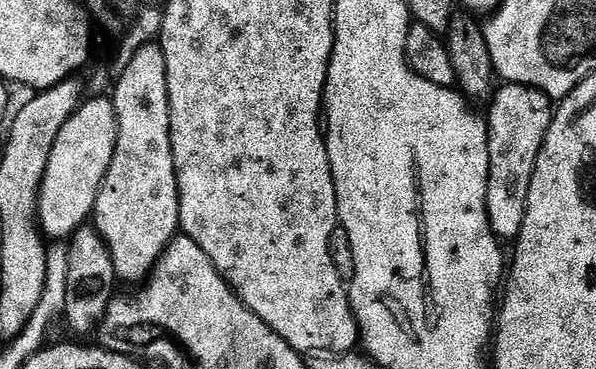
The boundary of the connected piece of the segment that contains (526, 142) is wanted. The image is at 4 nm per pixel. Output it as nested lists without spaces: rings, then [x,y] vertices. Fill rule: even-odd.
[[[503,84],[494,91],[490,106],[491,114],[486,115],[487,147],[489,148],[489,188],[487,189],[489,224],[496,238],[515,240],[518,239],[521,228],[525,224],[525,212],[529,204],[529,184],[535,171],[537,156],[545,144],[545,136],[551,127],[553,102],[547,95],[541,93],[540,90],[534,90],[531,86]]]

